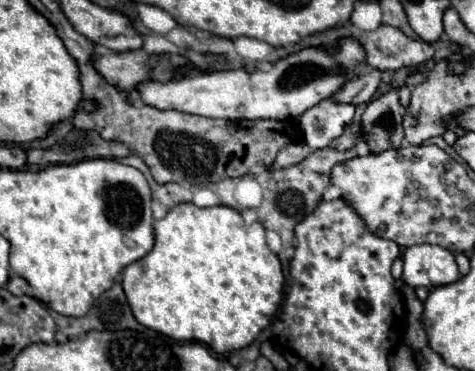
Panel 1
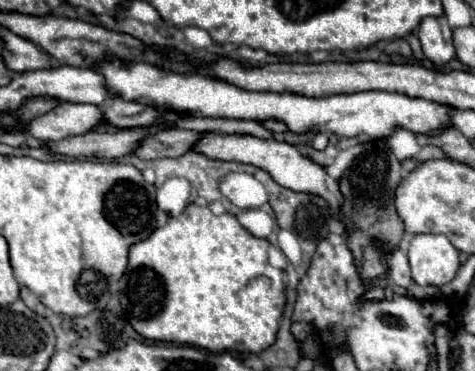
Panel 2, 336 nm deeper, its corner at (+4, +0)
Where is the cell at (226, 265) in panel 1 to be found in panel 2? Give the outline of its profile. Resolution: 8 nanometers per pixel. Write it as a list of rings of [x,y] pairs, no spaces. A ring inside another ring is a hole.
[[[189,204],[183,214],[179,216],[171,216],[167,220],[165,226],[157,228],[147,240],[133,244],[129,250],[129,266],[123,274],[123,278],[119,280],[119,300],[121,300],[121,308],[123,314],[127,316],[129,324],[135,328],[135,332],[139,332],[143,338],[149,340],[165,340],[165,342],[175,342],[175,344],[189,344],[195,348],[205,348],[209,352],[243,352],[243,354],[259,354],[265,348],[269,348],[275,338],[277,338],[277,330],[279,330],[279,320],[287,302],[285,296],[285,282],[283,282],[283,270],[277,270],[269,264],[267,258],[269,252],[269,242],[263,238],[255,238],[253,234],[249,234],[233,214],[225,212],[215,216],[207,206],[197,206],[197,204]]]

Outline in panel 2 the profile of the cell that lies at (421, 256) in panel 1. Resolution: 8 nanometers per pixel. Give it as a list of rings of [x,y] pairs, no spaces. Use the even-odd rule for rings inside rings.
[[[415,234],[407,248],[413,280],[421,286],[443,286],[455,278],[459,252],[443,234]]]

